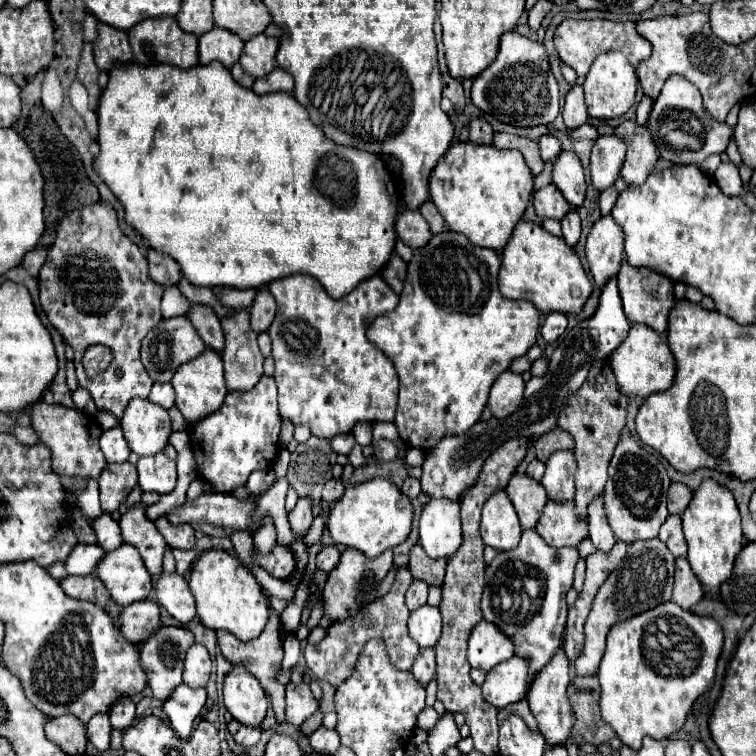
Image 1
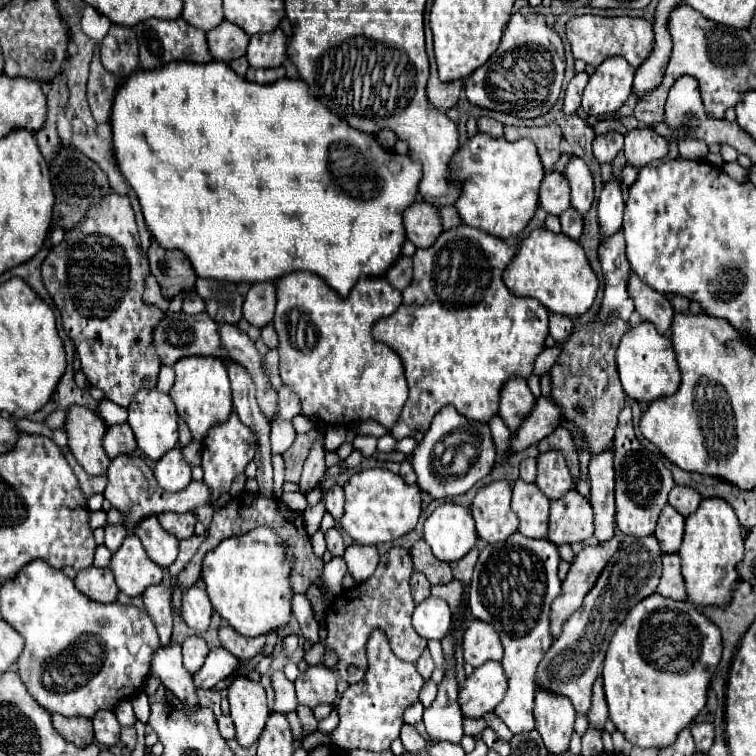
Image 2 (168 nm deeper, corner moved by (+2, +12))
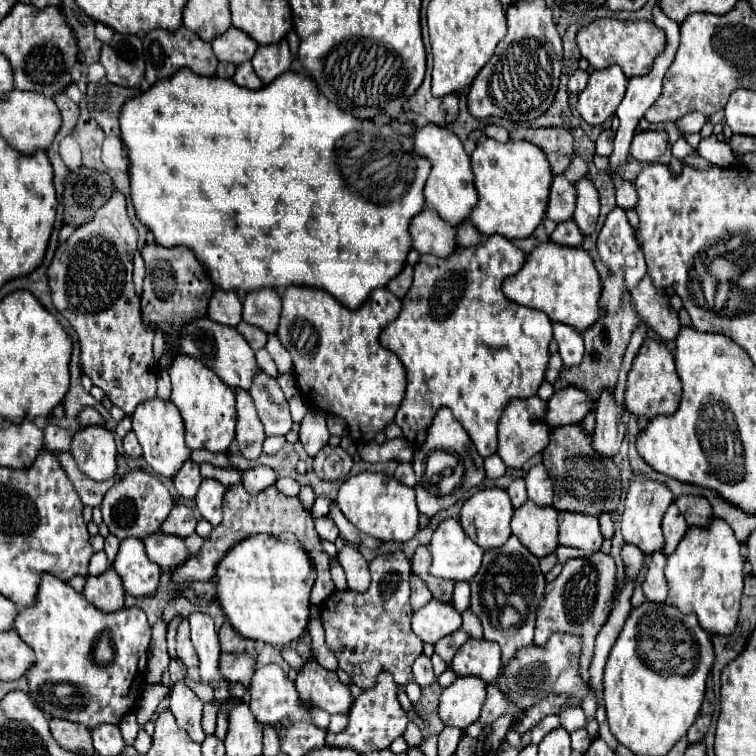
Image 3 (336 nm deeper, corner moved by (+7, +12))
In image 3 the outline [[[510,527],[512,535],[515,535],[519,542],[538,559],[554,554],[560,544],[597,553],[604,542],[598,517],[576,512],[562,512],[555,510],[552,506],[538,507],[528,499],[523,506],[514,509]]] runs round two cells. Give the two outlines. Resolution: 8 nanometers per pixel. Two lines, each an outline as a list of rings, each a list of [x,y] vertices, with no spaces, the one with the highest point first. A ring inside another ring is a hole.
[[[527,502],[514,509],[510,527],[512,535],[538,559],[554,554],[559,542],[559,514],[552,506],[538,507]]]
[[[562,512],[559,514],[559,542],[561,546],[579,548],[586,552],[597,553],[604,542],[600,532],[598,517]]]

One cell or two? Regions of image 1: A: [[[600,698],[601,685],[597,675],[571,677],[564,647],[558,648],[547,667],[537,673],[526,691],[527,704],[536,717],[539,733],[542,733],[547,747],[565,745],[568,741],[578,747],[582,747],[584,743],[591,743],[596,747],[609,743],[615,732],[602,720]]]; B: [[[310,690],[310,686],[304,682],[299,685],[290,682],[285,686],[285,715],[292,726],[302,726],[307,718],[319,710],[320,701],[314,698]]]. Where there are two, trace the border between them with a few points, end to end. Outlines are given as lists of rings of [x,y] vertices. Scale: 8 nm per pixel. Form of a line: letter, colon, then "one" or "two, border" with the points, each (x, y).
A: two, border (572, 678), (566, 688), (568, 703), (575, 715), (569, 732), (569, 740)
B: one

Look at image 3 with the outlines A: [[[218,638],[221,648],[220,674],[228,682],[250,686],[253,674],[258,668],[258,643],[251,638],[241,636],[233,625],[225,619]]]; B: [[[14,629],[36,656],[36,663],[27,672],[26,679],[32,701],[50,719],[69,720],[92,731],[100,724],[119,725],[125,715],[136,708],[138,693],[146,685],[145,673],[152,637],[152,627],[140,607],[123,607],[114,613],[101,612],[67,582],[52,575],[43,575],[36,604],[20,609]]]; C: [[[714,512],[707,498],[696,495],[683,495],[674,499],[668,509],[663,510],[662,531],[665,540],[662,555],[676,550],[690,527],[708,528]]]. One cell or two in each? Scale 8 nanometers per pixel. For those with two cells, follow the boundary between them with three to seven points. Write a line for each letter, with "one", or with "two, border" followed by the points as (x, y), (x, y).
A: two, border (256, 650), (253, 652), (222, 653)
B: one
C: two, border (674, 501), (681, 514), (689, 527)

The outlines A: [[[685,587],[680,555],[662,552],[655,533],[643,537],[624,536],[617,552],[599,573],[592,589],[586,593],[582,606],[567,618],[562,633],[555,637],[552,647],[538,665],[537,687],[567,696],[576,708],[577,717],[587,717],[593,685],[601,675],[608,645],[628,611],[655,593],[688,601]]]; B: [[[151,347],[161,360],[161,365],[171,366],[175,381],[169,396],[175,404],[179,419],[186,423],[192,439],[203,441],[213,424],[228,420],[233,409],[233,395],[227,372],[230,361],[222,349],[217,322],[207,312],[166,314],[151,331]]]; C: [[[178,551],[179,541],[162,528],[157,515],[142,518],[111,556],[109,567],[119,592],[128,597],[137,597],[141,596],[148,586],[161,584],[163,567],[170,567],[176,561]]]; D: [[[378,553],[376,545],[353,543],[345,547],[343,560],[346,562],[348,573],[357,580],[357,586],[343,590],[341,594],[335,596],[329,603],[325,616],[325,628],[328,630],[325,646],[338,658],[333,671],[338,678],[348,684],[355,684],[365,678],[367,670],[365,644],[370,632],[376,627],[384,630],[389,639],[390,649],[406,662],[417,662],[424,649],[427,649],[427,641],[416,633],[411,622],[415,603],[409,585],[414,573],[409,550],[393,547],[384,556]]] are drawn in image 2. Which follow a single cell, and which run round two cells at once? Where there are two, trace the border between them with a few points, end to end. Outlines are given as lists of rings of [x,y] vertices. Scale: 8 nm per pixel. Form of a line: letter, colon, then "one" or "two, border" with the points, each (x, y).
A: two, border (665, 553), (662, 556), (662, 568), (655, 589), (656, 592)
B: two, border (226, 362), (217, 355), (195, 354), (185, 355), (173, 367)
C: two, border (130, 533), (139, 539), (145, 553), (162, 567)
D: two, border (381, 556), (371, 574), (365, 580), (357, 583)

